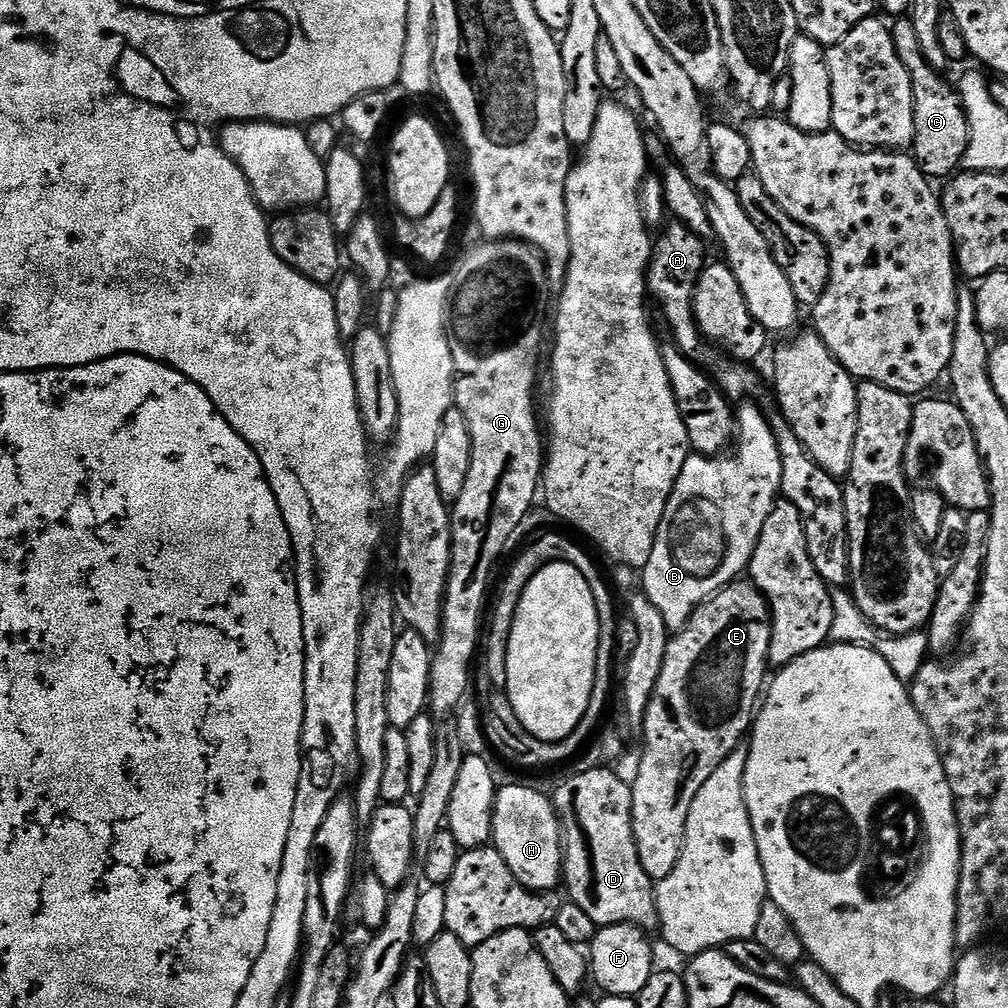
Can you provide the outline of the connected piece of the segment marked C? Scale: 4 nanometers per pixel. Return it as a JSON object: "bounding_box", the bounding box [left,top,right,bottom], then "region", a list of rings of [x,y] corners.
{"bounding_box":[890,19,968,178],"region":[[[897,19],[890,29],[894,46],[897,48],[898,58],[904,63],[912,83],[914,138],[910,145],[910,155],[925,176],[929,178],[935,178],[935,176],[951,177],[961,167],[968,145],[968,123],[966,122],[964,107],[960,104],[957,89],[953,85],[951,88],[940,77],[943,75],[939,71],[933,70],[925,64],[924,55],[920,53],[918,38],[914,34],[911,19]]]}

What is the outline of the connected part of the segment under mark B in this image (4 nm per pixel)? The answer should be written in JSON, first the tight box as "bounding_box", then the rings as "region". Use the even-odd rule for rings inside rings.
{"bounding_box":[642,402,782,630],"region":[[[752,402],[741,403],[734,412],[736,426],[732,456],[689,455],[666,502],[666,510],[654,538],[654,550],[650,550],[650,562],[646,562],[642,569],[643,595],[654,602],[654,607],[658,609],[658,614],[662,614],[670,630],[684,628],[698,605],[706,603],[720,589],[745,575],[758,546],[762,526],[766,526],[766,518],[770,518],[770,510],[781,495],[782,458],[778,454],[772,425],[769,417],[760,413],[758,405],[748,403]]]}

